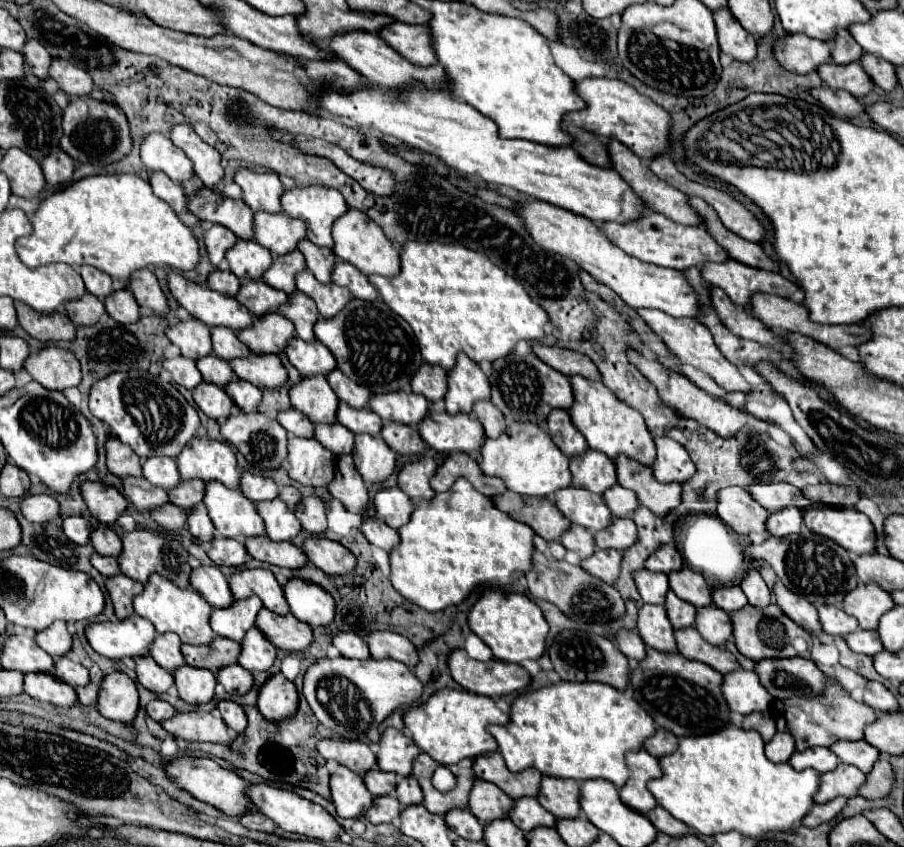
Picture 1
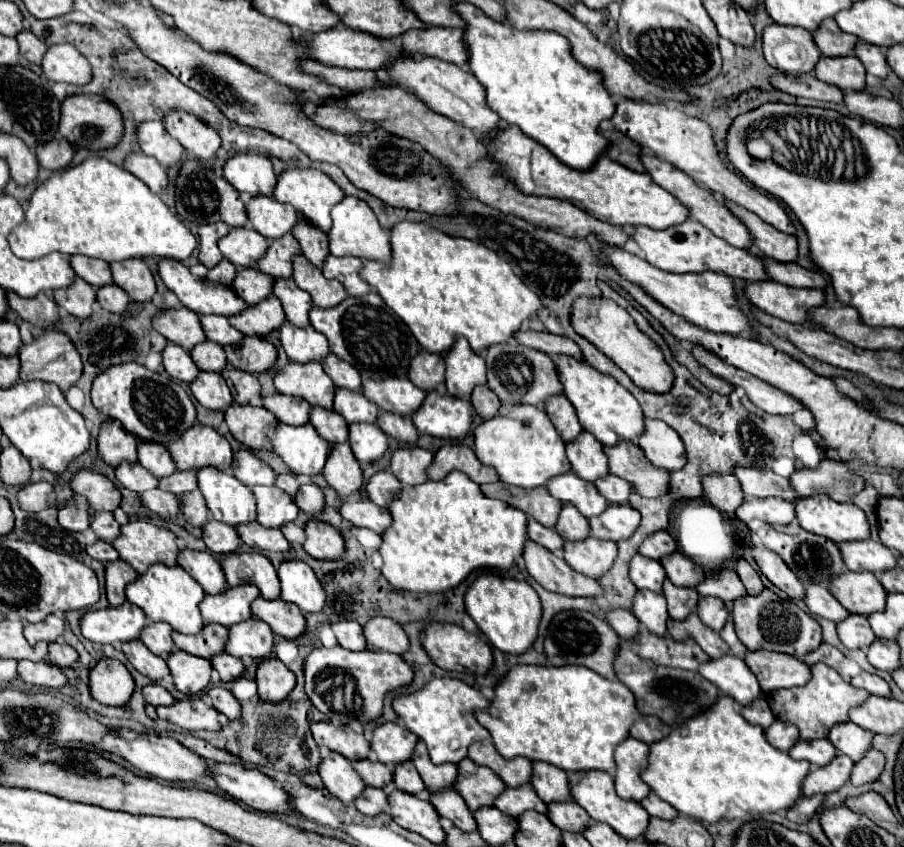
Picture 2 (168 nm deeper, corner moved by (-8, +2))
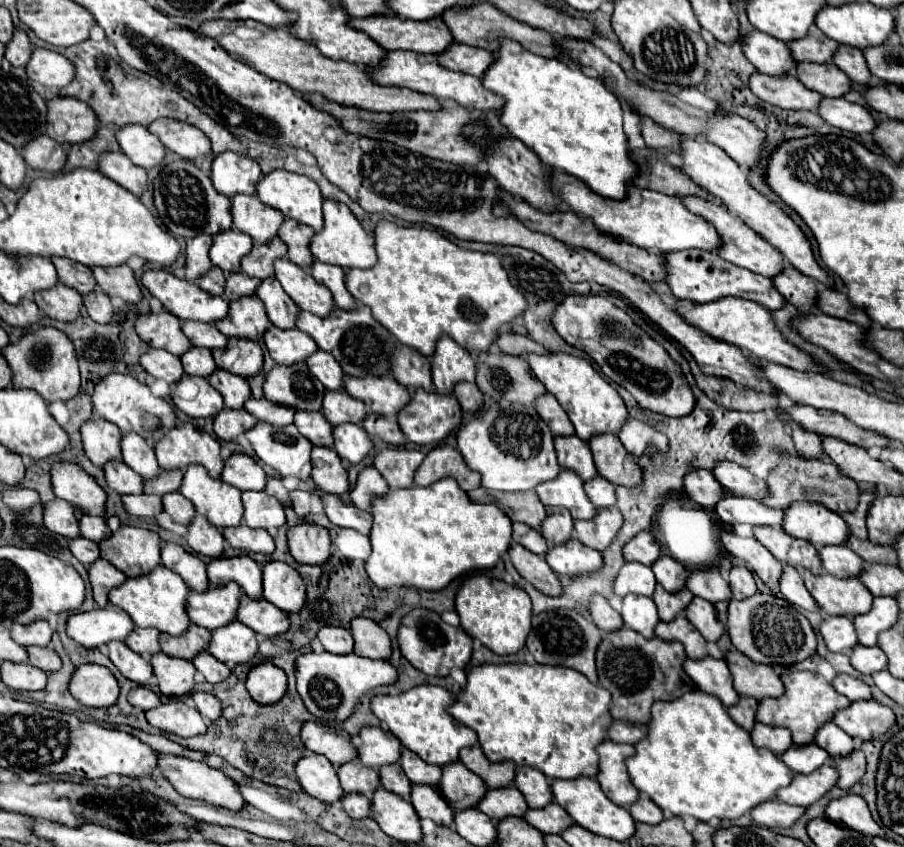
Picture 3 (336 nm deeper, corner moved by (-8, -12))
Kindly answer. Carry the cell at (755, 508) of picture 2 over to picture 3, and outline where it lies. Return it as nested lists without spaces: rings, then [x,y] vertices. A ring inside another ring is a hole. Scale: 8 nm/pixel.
[[[726,494],[722,500],[718,500],[714,512],[726,524],[746,522],[752,526],[782,526],[784,520],[784,510],[768,508],[754,498],[738,498],[732,494]]]

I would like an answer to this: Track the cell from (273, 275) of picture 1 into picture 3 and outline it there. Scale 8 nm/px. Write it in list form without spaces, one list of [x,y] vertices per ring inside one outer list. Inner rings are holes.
[[[272,238],[266,244],[256,244],[250,254],[242,258],[242,272],[264,280],[268,276],[274,276],[274,260],[286,256],[286,244],[280,238]]]

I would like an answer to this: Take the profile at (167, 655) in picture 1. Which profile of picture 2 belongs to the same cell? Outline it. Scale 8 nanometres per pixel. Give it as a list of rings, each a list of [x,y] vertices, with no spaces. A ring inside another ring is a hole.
[[[148,624],[146,632],[142,632],[140,640],[146,644],[146,648],[152,654],[156,654],[160,658],[168,658],[176,650],[172,632],[174,632],[174,628],[170,628],[170,624]]]

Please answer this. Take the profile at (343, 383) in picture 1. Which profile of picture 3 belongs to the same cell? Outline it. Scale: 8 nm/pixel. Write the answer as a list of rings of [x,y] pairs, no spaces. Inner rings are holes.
[[[316,350],[306,358],[306,364],[310,372],[328,388],[328,390],[338,390],[342,388],[342,368],[338,362],[334,362],[332,354],[326,354],[322,350]]]

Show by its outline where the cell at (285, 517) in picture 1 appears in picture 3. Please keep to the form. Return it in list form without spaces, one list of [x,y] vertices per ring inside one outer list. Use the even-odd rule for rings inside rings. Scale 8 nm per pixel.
[[[264,490],[242,492],[244,504],[244,524],[250,528],[278,528],[286,524],[284,506]]]

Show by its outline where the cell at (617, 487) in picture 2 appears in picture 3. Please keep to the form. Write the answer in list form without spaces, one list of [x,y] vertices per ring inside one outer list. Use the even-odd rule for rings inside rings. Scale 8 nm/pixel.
[[[594,476],[590,482],[584,482],[584,490],[586,490],[586,496],[590,498],[590,502],[598,508],[606,508],[606,506],[616,504],[614,486],[606,478]]]

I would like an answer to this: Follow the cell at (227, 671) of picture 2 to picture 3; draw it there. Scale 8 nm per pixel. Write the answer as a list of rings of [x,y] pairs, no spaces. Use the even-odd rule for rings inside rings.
[[[200,652],[194,660],[192,660],[192,664],[196,666],[196,670],[200,670],[202,674],[204,674],[204,678],[206,678],[206,682],[222,682],[222,680],[226,680],[228,676],[230,676],[230,668],[226,666],[226,664],[222,664],[222,662],[218,662],[212,654],[208,654],[208,652]]]

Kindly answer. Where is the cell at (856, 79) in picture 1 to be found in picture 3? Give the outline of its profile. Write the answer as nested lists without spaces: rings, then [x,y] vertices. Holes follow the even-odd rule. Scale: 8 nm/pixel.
[[[798,62],[796,64],[796,78],[810,90],[832,98],[832,96],[844,96],[850,90],[850,82],[846,74],[838,70],[832,62],[814,64],[814,62]]]

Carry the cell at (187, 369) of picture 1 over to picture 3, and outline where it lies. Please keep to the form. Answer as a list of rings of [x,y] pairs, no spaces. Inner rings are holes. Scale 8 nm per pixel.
[[[150,348],[148,352],[144,352],[140,356],[140,366],[150,376],[160,378],[160,380],[166,380],[168,384],[178,382],[182,378],[182,374],[184,374],[178,356],[166,352],[166,350],[156,350],[156,348]]]

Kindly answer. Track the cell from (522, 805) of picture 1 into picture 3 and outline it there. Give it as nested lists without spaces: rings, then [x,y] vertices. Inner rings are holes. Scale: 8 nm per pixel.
[[[514,786],[488,788],[478,802],[478,810],[484,812],[492,822],[498,822],[506,816],[522,816],[526,812],[526,800]]]

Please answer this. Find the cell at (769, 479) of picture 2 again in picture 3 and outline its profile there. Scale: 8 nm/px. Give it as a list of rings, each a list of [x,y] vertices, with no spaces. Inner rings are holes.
[[[716,462],[712,468],[714,478],[722,484],[722,488],[730,494],[738,494],[738,496],[750,496],[750,498],[764,498],[766,496],[766,484],[764,480],[756,478],[754,474],[750,474],[746,468],[738,466],[736,462]]]

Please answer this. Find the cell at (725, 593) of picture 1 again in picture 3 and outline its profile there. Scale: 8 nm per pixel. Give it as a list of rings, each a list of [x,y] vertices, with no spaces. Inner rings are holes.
[[[712,566],[710,570],[694,570],[688,580],[686,580],[686,588],[694,594],[694,596],[700,596],[700,598],[706,598],[708,602],[716,604],[724,598],[730,598],[730,586],[728,582],[720,576],[718,568]]]

